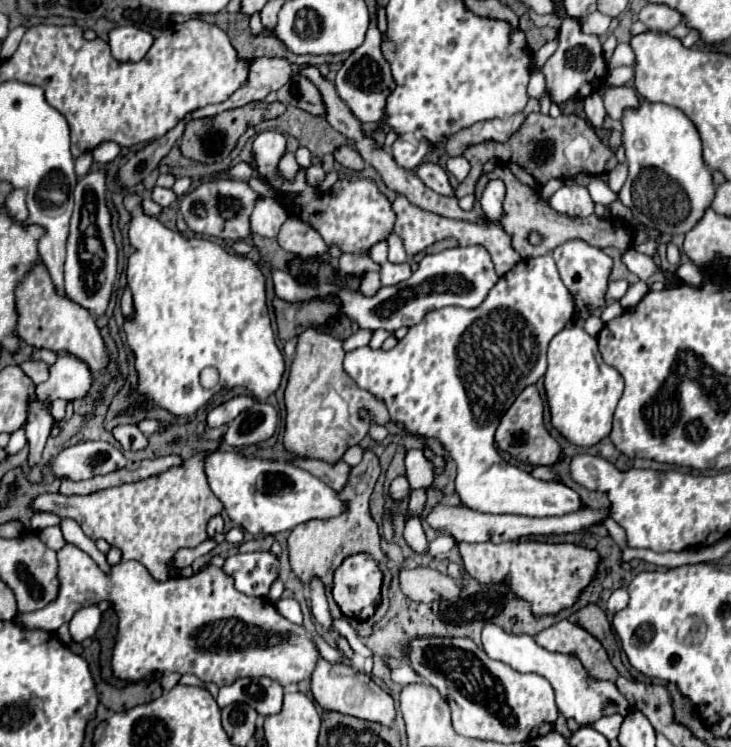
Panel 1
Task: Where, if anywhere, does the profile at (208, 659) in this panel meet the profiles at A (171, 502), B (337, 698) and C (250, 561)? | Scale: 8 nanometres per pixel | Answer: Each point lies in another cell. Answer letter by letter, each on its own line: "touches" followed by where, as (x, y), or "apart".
A: touches (149, 572)
B: touches (314, 669)
C: touches (237, 588)

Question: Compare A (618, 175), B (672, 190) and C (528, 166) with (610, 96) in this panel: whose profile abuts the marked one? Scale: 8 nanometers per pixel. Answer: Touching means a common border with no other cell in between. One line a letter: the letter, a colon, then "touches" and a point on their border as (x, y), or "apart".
A: apart
B: touches (630, 108)
C: apart

